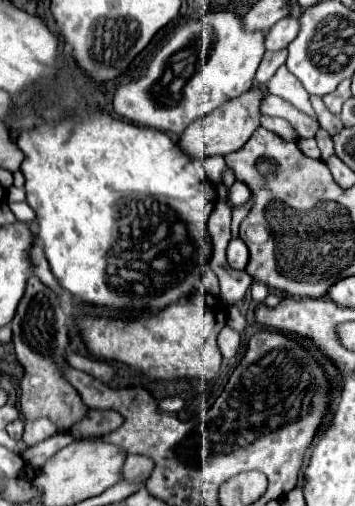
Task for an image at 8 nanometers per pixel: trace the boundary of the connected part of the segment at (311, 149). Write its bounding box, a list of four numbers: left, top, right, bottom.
[297,137,319,159]

